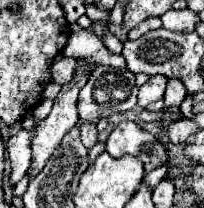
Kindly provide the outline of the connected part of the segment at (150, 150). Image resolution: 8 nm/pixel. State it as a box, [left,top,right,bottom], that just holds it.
[107,120,169,172]

